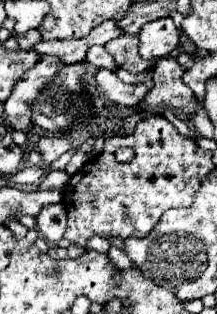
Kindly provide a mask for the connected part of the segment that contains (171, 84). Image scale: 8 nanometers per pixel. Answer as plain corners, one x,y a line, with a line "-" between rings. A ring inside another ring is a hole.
171,57
171,59
161,59
153,67
153,89
139,101
139,107
133,107
135,111
141,111
145,105
161,105
161,107
185,107
189,105
195,95
189,87
183,85
181,75
185,69

